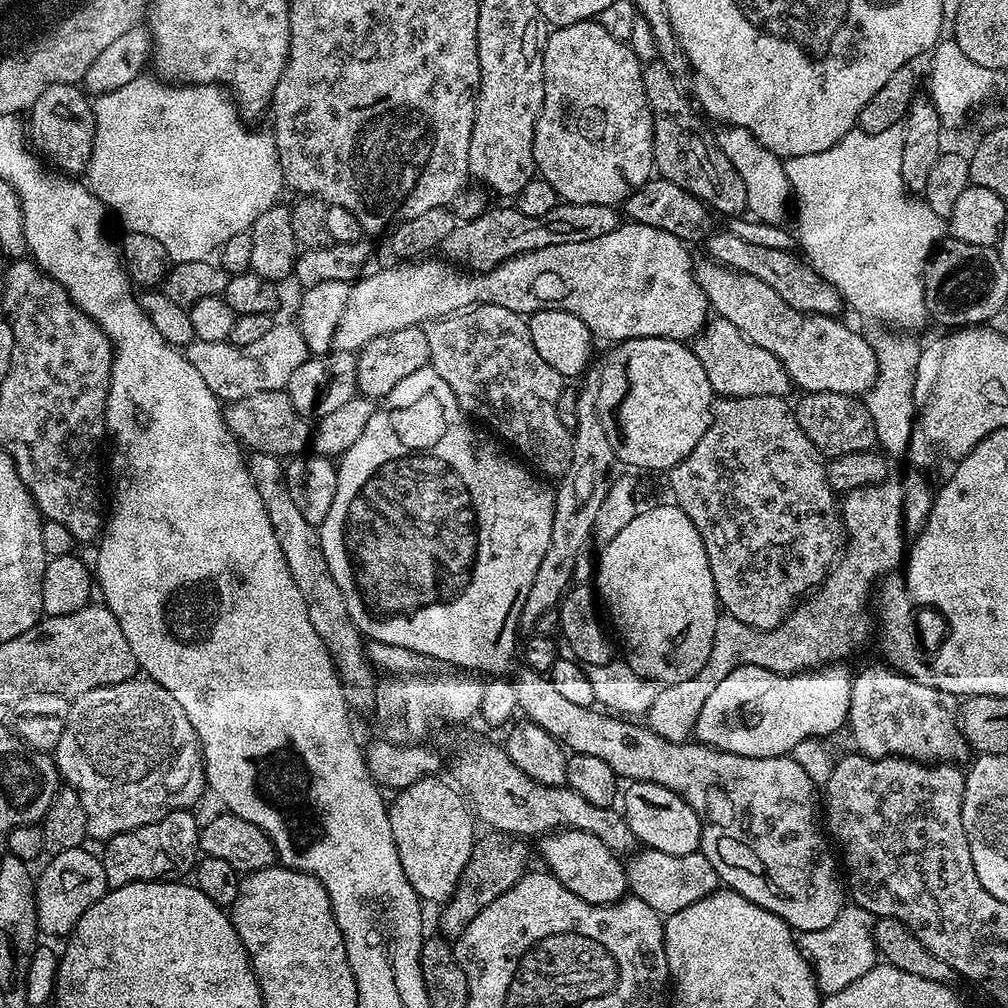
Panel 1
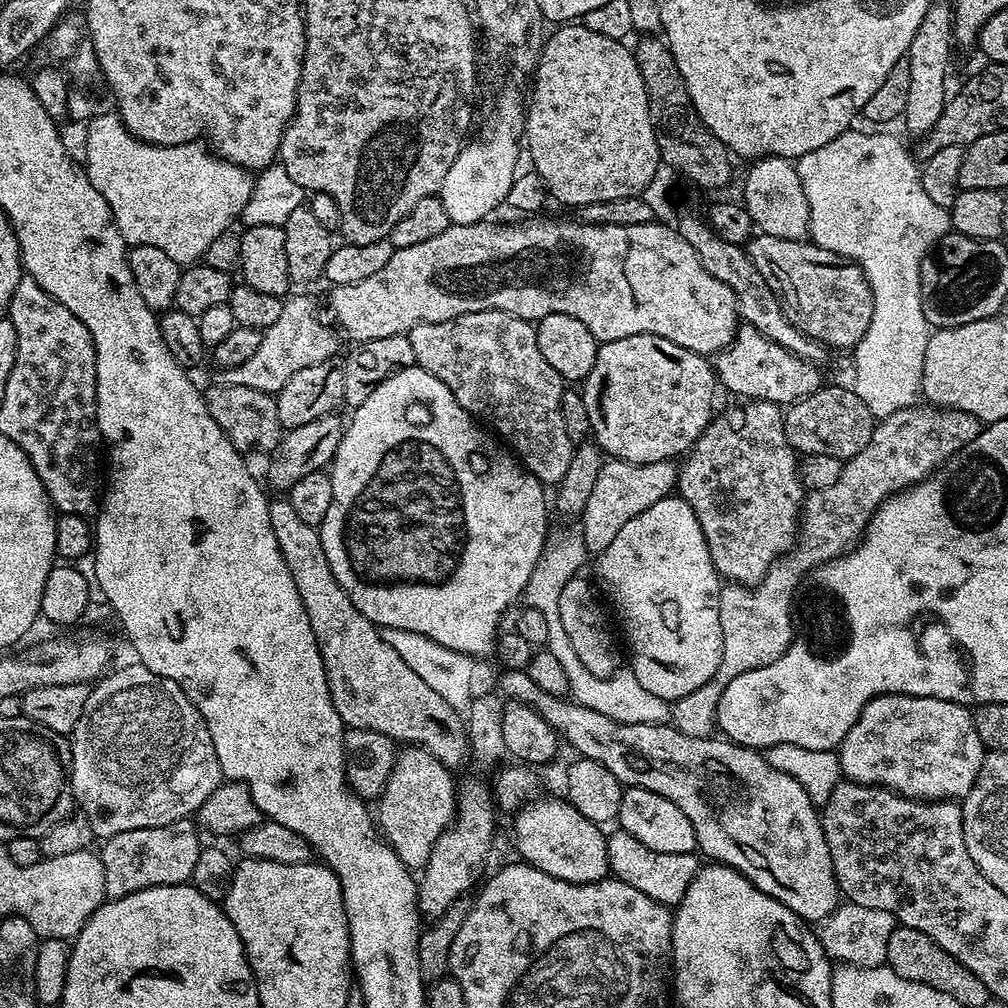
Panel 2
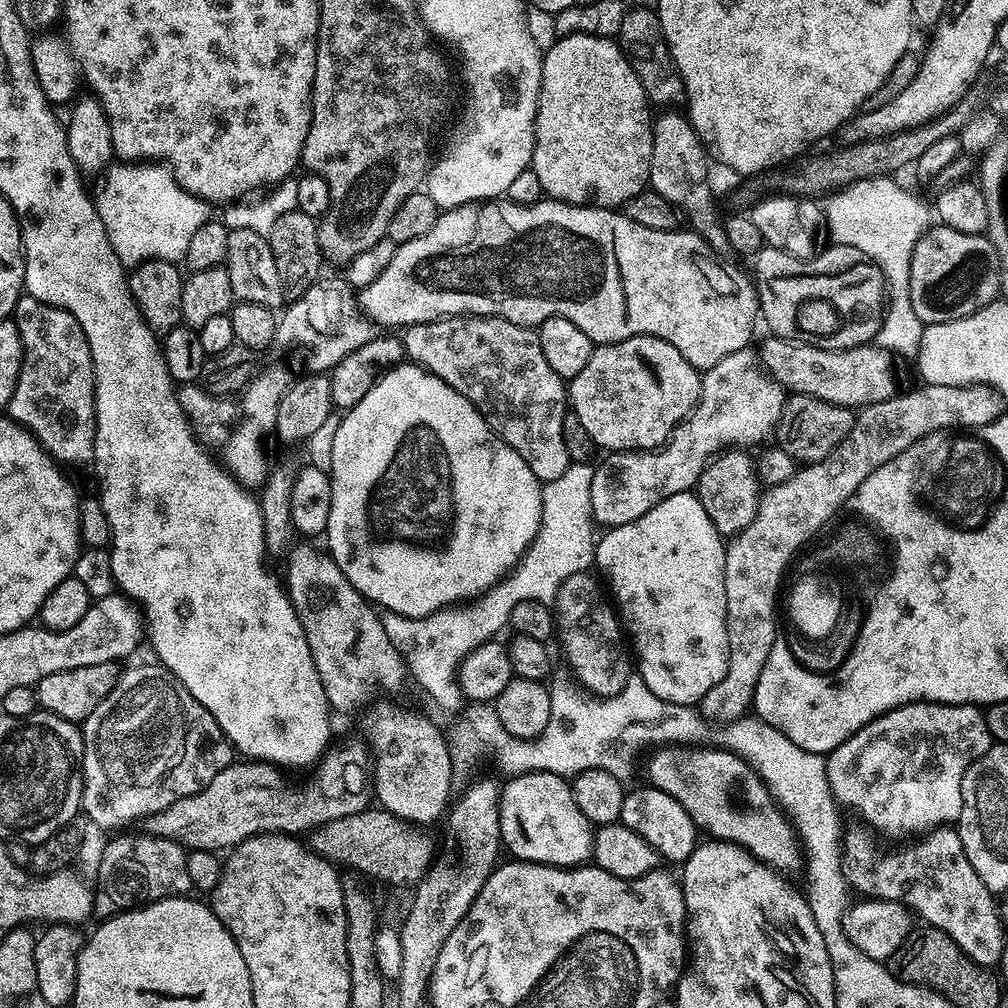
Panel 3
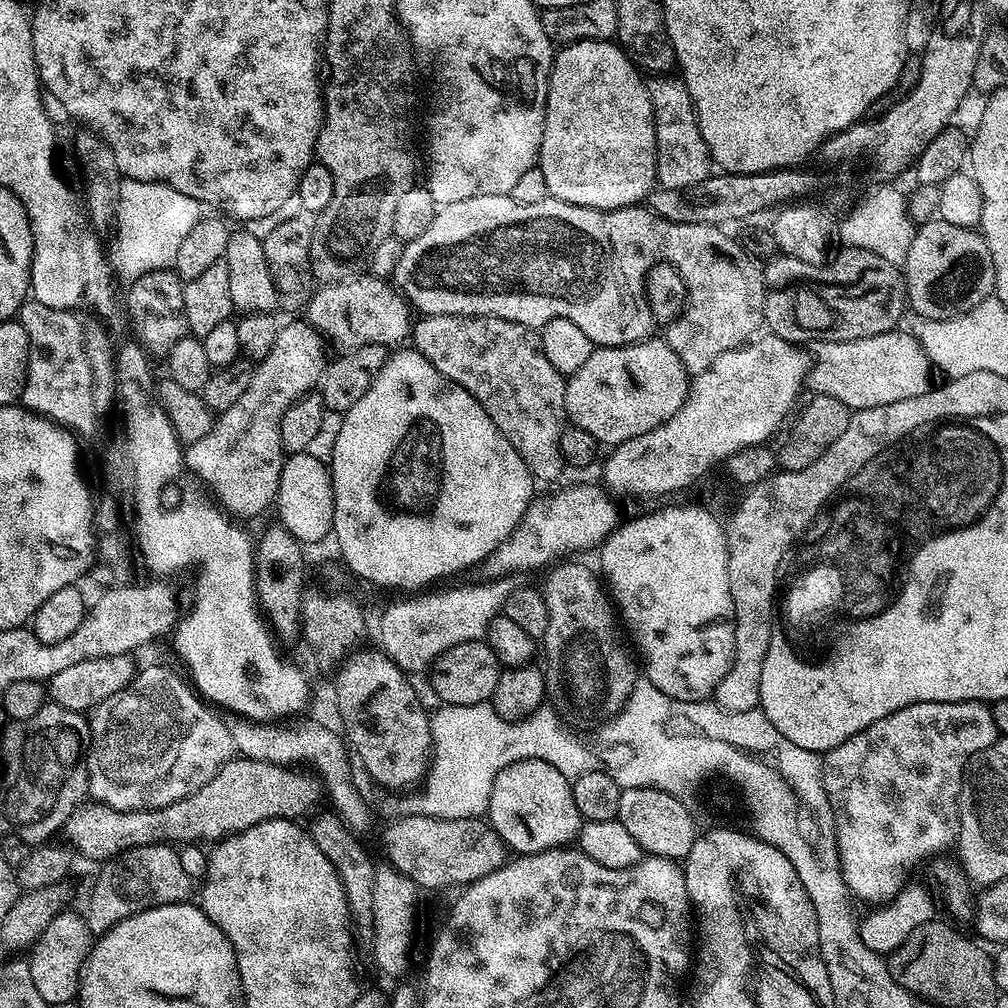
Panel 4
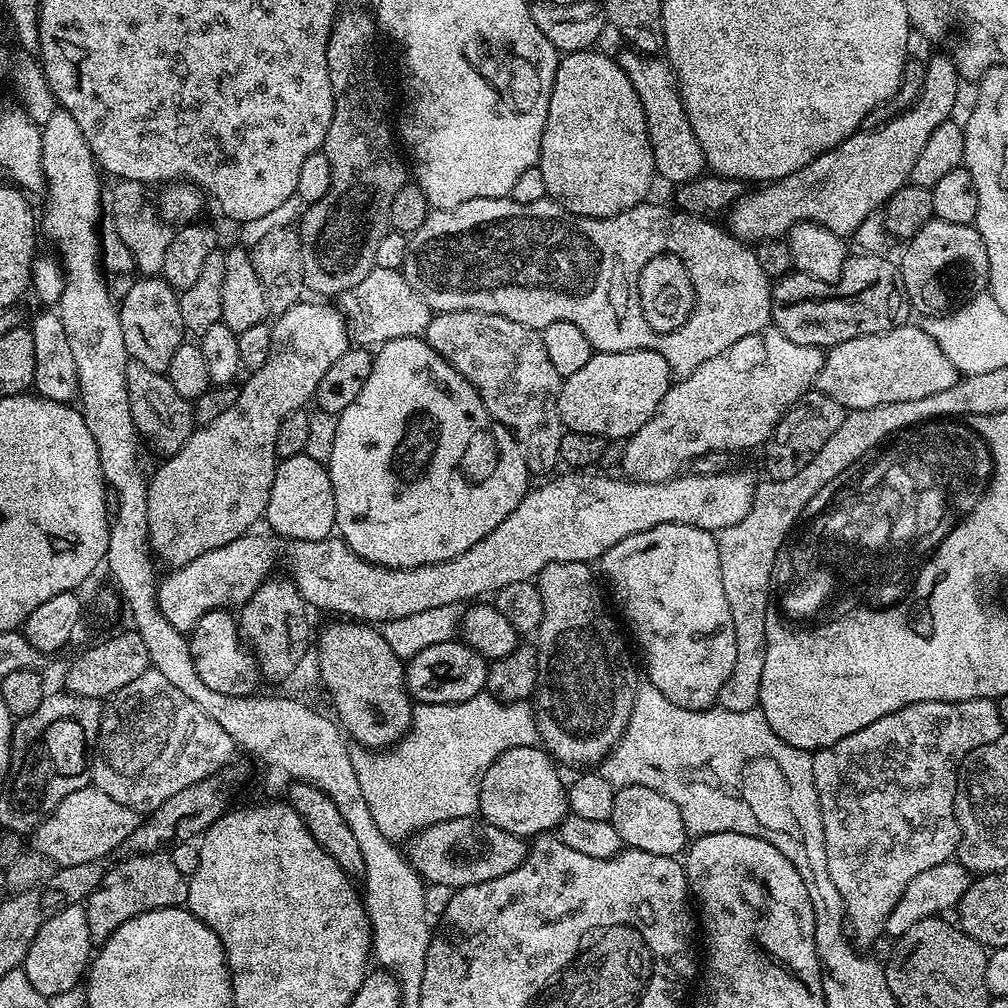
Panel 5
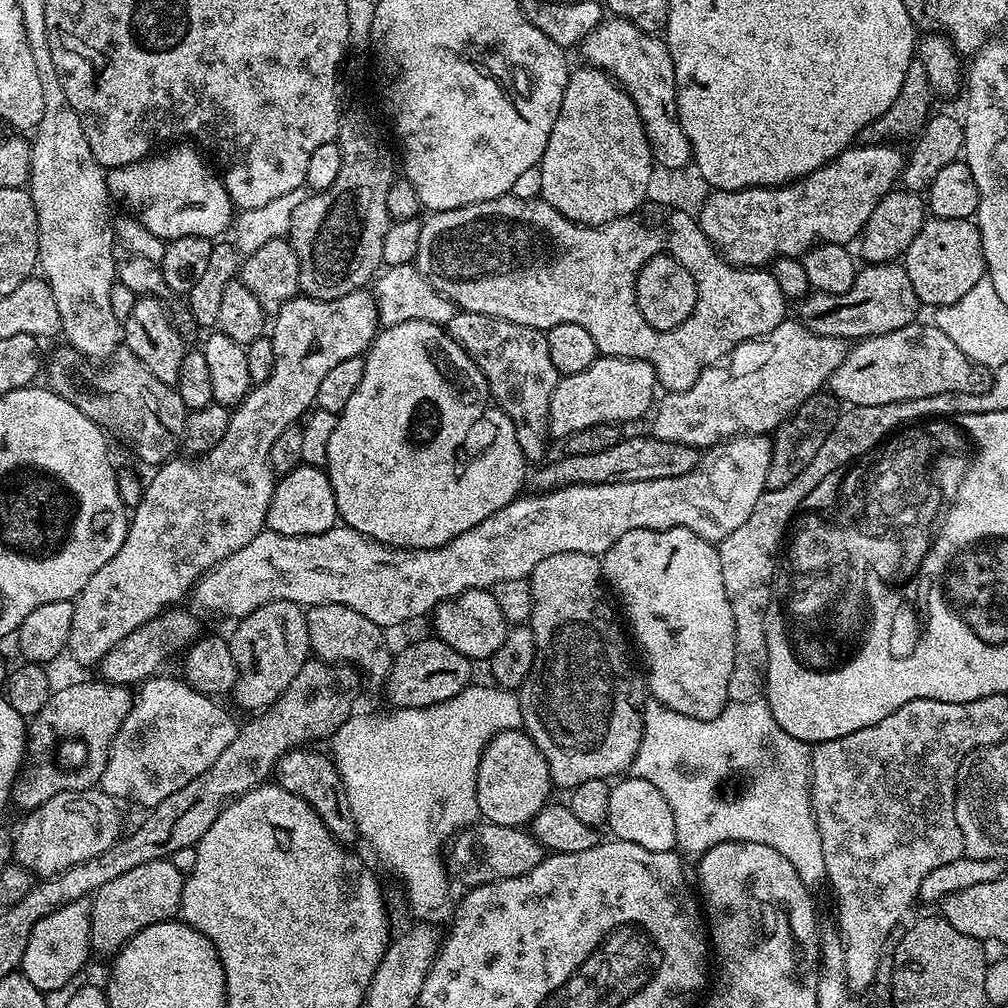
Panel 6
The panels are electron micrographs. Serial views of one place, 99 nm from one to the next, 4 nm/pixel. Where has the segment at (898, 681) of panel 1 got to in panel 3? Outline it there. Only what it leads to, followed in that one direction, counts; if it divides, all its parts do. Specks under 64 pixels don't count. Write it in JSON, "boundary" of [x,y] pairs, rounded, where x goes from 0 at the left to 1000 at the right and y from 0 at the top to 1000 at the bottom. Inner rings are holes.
{"boundary":[[[914,696],[912,698],[897,698],[894,702],[888,702],[882,706],[877,706],[873,710],[867,711],[855,724],[851,724],[835,740],[831,740],[827,745],[820,747],[819,768],[822,770],[823,784],[826,792],[833,800],[838,798],[850,806],[854,814],[865,818],[870,824],[876,825],[909,825],[905,827],[915,827],[920,823],[932,819],[944,819],[949,816],[954,808],[954,772],[958,764],[968,751],[985,740],[985,732],[982,724],[976,715],[976,706],[967,698],[923,698]]]}

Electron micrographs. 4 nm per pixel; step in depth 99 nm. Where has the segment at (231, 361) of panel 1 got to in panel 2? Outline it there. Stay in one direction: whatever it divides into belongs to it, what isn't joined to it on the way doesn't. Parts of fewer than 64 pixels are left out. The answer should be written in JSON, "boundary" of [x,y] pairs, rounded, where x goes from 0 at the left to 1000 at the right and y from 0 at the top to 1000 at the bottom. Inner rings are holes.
{"boundary":[[[292,294],[282,298],[282,307],[276,319],[262,326],[256,347],[252,347],[250,354],[240,359],[240,363],[227,365],[221,370],[221,380],[248,383],[252,387],[273,391],[280,387],[280,383],[284,383],[284,379],[288,379],[288,375],[296,367],[304,367],[304,363],[313,363],[315,359],[323,359],[334,352],[333,348],[337,345],[333,338],[334,330],[329,330],[317,318],[313,300],[306,294]]]}

